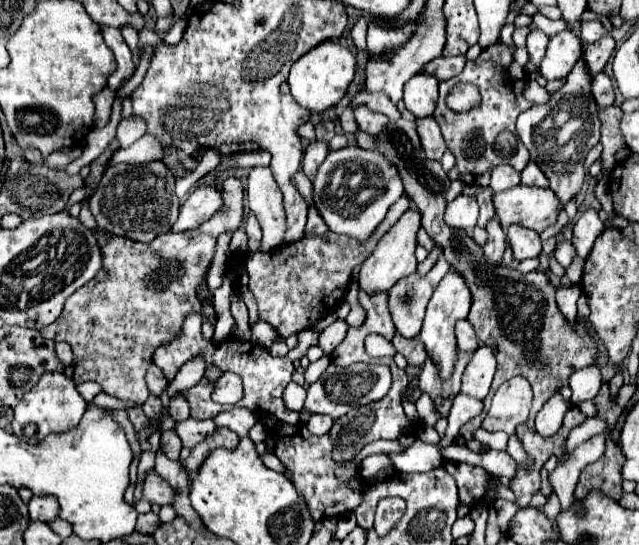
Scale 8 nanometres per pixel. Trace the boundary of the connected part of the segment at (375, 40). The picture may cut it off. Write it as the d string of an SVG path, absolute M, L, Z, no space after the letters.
M413 21L409 25L403 25L403 27L395 27L395 29L383 29L383 27L377 27L377 25L369 23L367 53L369 55L379 55L379 53L387 53L387 51L403 47L403 43L411 37L415 27L417 27L417 21Z

